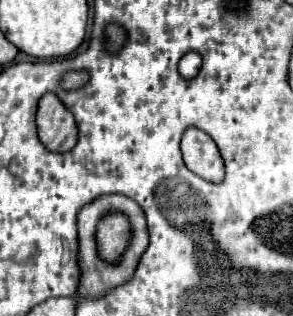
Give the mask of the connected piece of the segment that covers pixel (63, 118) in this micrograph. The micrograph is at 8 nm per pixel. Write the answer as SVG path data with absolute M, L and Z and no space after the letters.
M45 93L37 105L37 135L53 153L67 153L77 143L77 123L73 113L55 93Z

